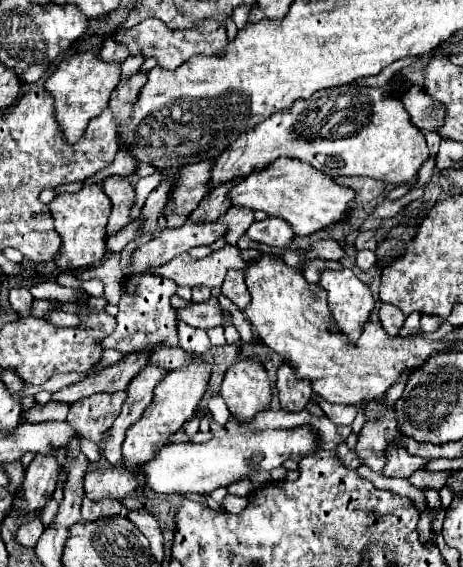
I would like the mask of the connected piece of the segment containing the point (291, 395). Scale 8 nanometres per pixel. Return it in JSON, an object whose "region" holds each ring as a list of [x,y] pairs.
{"region":[[[283,363],[277,371],[277,393],[279,393],[279,403],[281,409],[285,411],[303,411],[307,401],[311,399],[311,383],[307,379],[299,379],[295,371],[287,363]]]}

